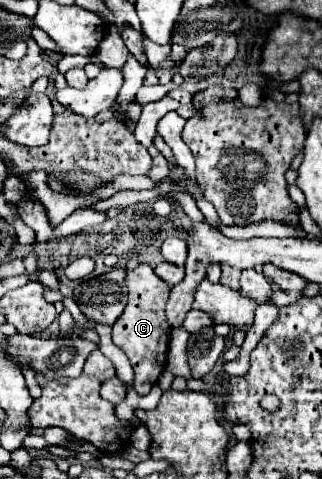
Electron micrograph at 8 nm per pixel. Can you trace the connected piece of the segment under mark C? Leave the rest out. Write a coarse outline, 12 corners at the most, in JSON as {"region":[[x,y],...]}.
{"region":[[149,265],[127,271],[129,303],[113,343],[147,395],[167,363],[169,285]]}

